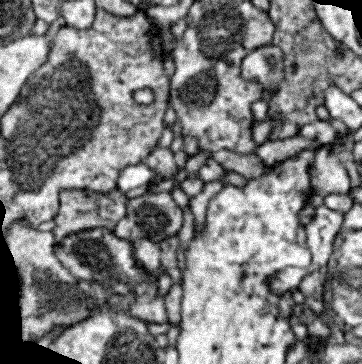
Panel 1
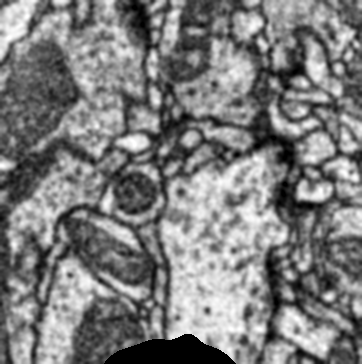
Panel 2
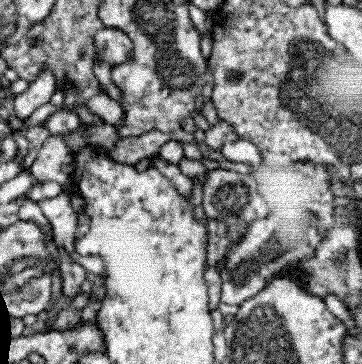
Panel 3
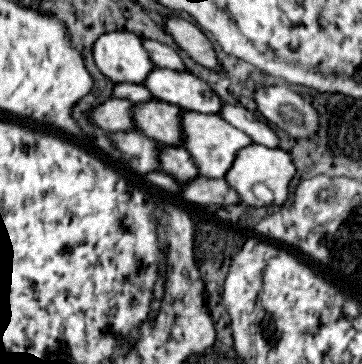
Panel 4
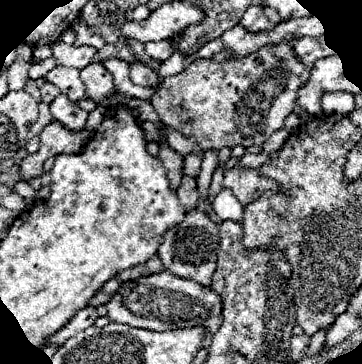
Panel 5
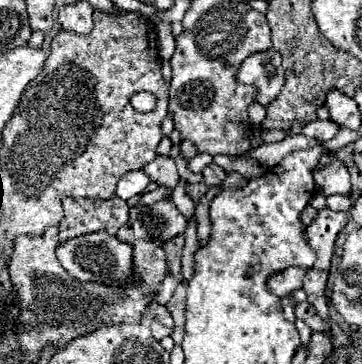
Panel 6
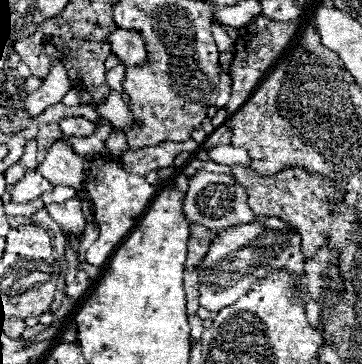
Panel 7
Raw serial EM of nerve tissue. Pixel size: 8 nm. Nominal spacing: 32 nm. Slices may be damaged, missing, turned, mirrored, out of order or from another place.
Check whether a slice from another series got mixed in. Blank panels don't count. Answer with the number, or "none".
4

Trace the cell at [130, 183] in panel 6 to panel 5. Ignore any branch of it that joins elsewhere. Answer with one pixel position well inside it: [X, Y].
[226, 208]

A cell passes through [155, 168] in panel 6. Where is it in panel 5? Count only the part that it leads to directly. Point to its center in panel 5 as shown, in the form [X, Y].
[246, 187]

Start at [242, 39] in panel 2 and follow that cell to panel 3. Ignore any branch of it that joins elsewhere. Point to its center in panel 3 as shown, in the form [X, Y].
[112, 46]

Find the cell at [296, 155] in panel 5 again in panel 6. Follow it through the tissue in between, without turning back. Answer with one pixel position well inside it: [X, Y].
[74, 134]

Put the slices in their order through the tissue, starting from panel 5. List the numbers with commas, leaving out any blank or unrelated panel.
5, 2, 7, 3, 1, 6

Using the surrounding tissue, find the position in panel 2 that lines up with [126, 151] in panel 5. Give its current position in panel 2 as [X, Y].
[248, 175]

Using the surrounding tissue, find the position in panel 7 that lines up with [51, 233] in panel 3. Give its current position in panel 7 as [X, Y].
[61, 238]

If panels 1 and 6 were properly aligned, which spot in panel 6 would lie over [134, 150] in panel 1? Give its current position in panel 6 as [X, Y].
[135, 155]

